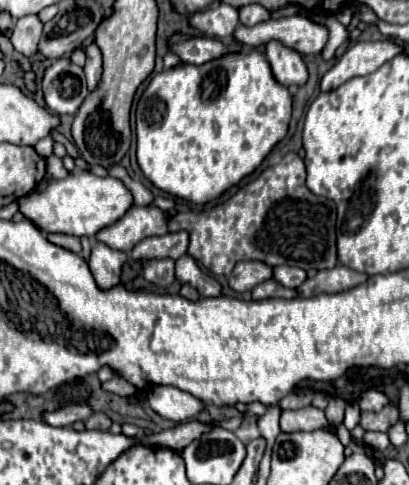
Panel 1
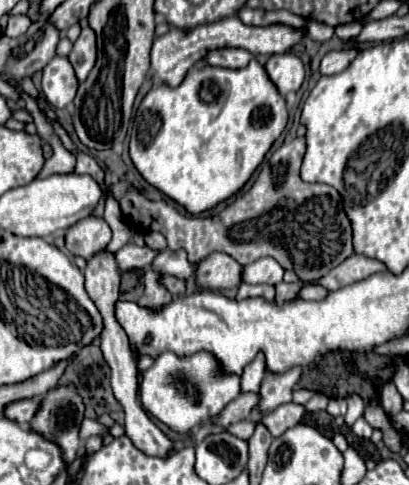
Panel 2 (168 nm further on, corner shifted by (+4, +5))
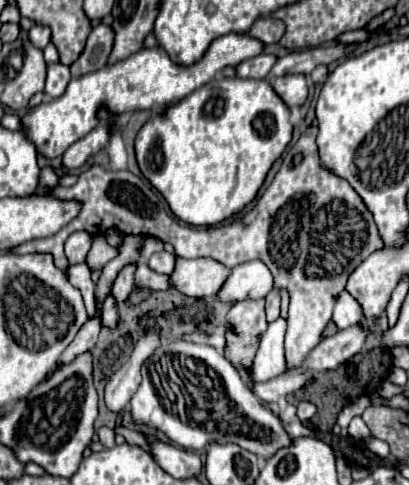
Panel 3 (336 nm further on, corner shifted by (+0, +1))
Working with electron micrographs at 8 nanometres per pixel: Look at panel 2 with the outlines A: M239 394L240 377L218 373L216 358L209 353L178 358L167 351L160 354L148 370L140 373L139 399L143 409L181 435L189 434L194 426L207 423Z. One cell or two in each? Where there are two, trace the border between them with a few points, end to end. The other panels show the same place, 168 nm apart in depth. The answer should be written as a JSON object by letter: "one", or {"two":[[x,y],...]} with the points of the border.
{"A":"one"}

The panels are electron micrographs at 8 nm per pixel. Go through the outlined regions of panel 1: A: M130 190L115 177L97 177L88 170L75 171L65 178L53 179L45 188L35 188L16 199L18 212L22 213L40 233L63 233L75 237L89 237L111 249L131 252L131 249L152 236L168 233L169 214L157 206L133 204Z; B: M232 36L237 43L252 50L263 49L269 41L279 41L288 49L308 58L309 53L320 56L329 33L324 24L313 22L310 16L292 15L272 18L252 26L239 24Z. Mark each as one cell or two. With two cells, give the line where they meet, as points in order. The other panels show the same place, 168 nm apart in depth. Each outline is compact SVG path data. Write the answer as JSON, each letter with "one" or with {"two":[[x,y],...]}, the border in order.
{"A":{"two":[[133,204],[120,218],[104,226],[91,238]]},"B":"one"}

